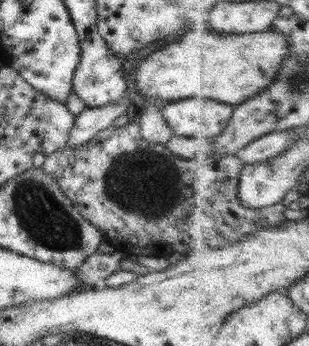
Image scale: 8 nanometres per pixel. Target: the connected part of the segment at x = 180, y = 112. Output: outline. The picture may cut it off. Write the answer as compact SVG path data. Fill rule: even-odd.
M185 98L159 109L174 136L215 138L228 127L235 105L214 99Z

